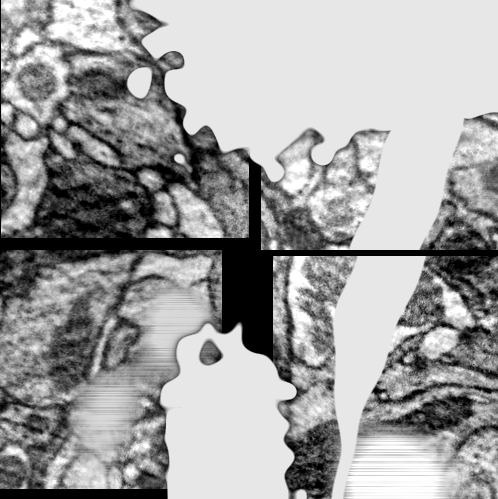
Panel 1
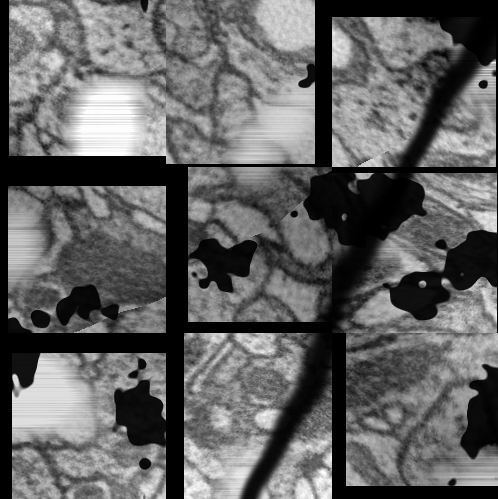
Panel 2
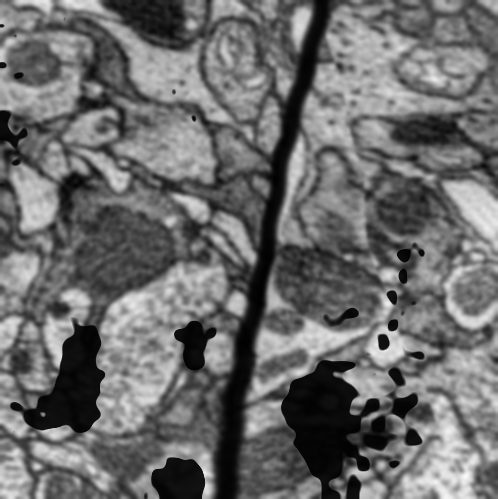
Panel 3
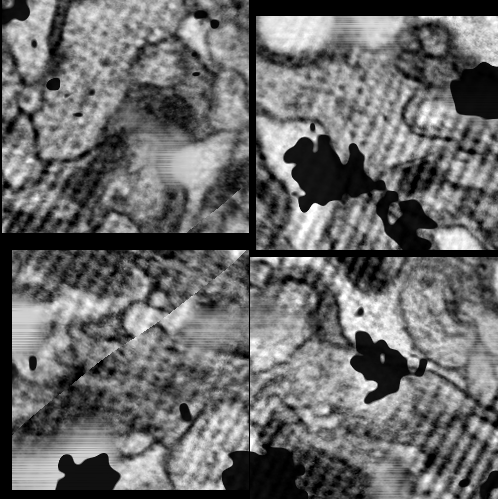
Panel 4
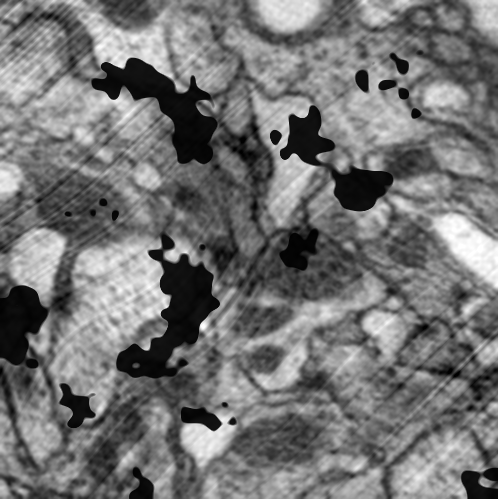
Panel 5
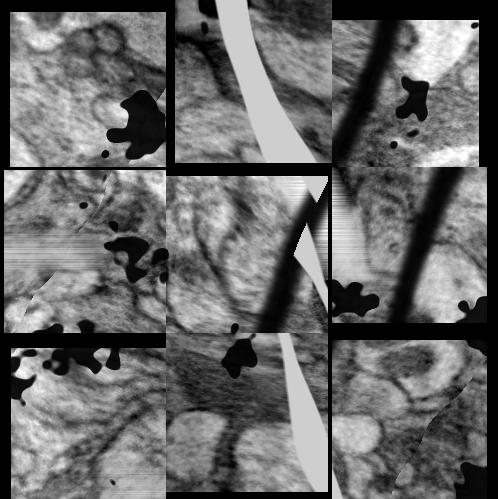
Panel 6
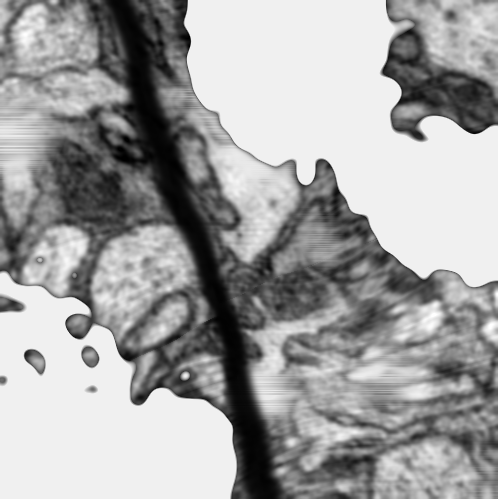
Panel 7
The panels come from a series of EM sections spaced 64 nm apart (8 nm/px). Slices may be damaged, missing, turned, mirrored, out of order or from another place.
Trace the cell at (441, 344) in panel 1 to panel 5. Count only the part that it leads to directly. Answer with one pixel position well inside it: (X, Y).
(386, 327)

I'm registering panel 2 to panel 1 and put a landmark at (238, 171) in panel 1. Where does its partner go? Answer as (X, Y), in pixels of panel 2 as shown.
(300, 172)

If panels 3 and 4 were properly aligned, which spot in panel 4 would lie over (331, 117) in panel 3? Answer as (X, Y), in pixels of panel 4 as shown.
(350, 126)

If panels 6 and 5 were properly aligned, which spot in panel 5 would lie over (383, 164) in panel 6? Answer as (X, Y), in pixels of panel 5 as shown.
(248, 328)

